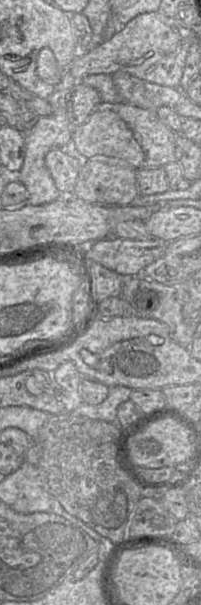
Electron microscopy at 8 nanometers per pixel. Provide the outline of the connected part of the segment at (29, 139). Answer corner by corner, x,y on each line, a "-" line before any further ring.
68,72
64,73
60,81
54,87
52,95
48,98
52,106
49,116
40,117
36,125
25,133
25,154
22,168
17,173
18,181
22,182
28,192
28,203
42,205
53,202
62,196
62,192
56,187
54,180
45,165
46,154
54,149
71,147
73,127
68,121
66,98
76,84

